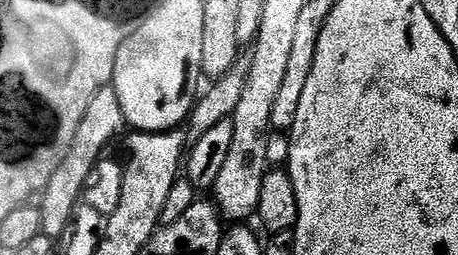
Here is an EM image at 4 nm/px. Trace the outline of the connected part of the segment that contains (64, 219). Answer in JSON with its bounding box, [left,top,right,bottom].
[40,86,127,238]

